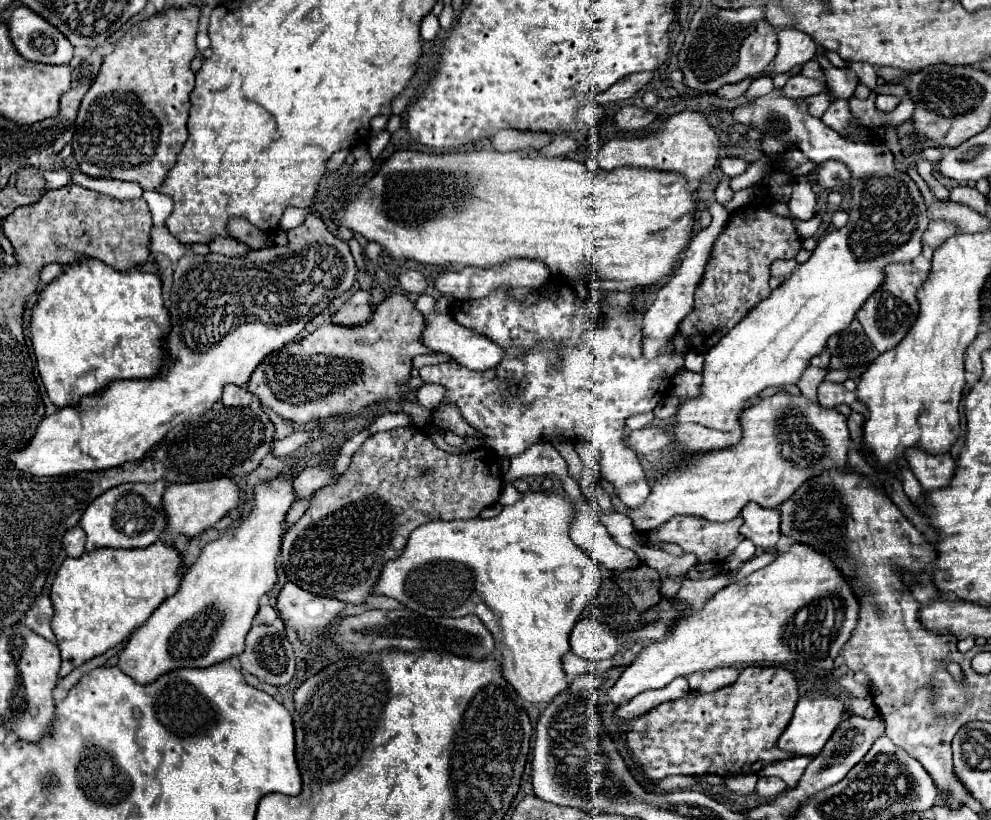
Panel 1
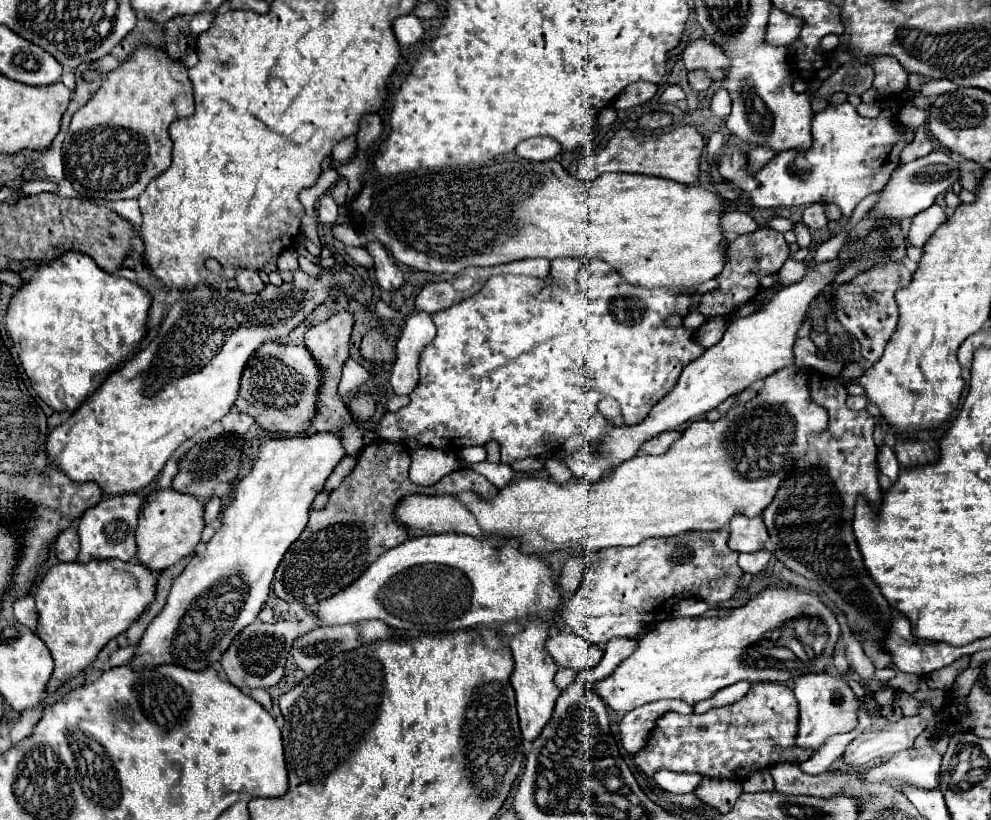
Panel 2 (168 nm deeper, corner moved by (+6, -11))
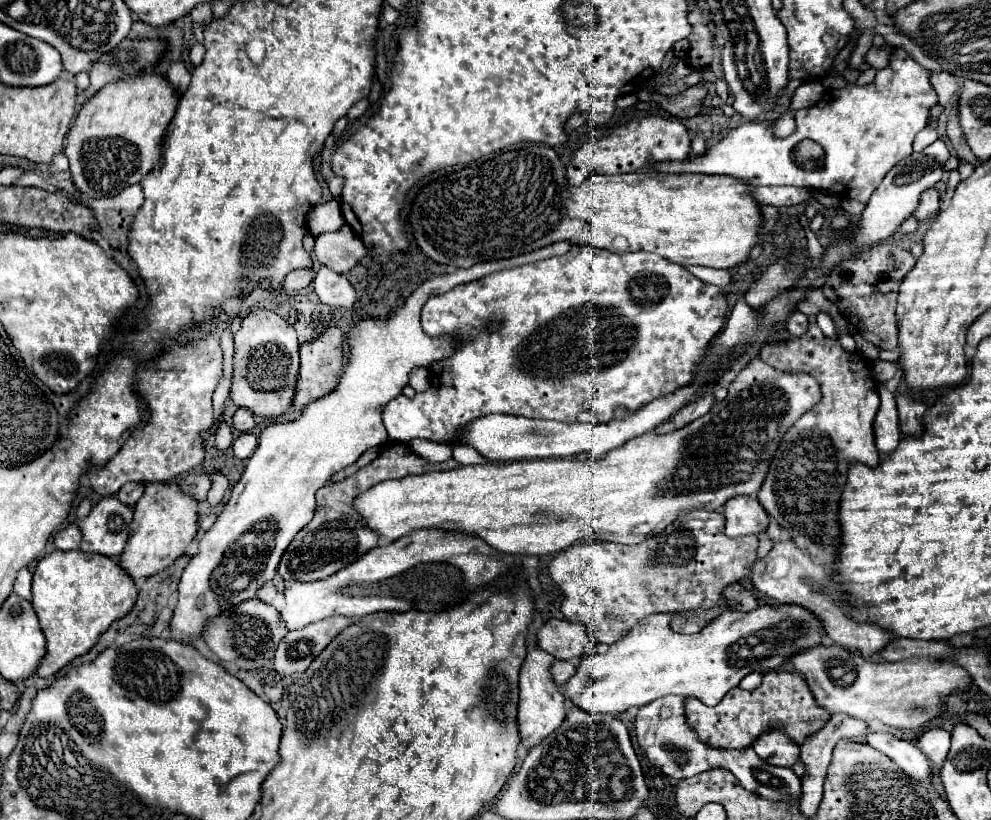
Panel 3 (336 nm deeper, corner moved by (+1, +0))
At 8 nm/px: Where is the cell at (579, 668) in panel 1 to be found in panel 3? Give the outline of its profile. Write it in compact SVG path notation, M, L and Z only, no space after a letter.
M555 660L555 664L551 666L551 674L559 686L565 686L575 670L577 670L575 664L567 662L567 660Z

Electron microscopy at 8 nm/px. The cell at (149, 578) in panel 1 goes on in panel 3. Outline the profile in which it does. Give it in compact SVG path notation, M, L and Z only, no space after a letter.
M55 550L41 558L33 572L33 608L47 638L47 654L37 674L51 678L71 660L87 654L97 644L99 636L133 608L135 600L135 582L119 566L117 558L81 550Z

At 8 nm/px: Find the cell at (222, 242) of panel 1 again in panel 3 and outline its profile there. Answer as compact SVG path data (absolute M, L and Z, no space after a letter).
M255 310L241 320L241 328L235 332L235 354L233 354L233 386L231 396L235 406L245 406L261 418L277 418L293 408L297 378L299 378L299 348L295 330L283 318L271 310Z

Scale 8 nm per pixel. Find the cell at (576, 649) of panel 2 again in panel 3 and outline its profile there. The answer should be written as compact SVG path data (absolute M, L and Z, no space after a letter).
M553 618L539 630L537 644L557 660L571 660L583 658L593 646L593 640L583 624Z

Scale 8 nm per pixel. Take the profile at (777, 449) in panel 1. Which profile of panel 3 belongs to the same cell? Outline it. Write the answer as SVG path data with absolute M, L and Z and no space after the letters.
M755 360L755 364L747 364L747 368L743 368L743 372L739 372L735 376L735 380L729 384L729 394L723 402L715 402L713 408L697 418L695 422L687 424L681 430L675 430L671 434L647 434L647 436L637 436L635 442L627 444L627 448L617 448L615 452L609 452L605 458L593 460L577 460L577 458L553 458L553 460L525 460L525 462L509 462L509 464L477 464L477 466L463 466L463 468L455 468L455 470L447 470L447 472L427 472L423 476L405 476L401 480L387 480L387 482L379 482L377 486L369 488L367 492L359 494L355 498L355 510L363 516L365 524L369 528L373 528L375 532L379 532L379 536L383 536L385 540L397 540L401 536L405 536L411 530L417 528L443 528L443 530L461 530L461 532L469 532L469 534L477 534L479 538L483 538L489 546L493 546L499 552L507 552L507 554L553 554L553 552L561 552L563 548L571 546L577 540L607 540L607 542L617 542L617 544L641 544L643 540L647 540L649 536L655 536L659 532L663 532L671 522L675 522L681 514L685 512L693 512L693 510L713 510L713 512L723 512L723 506L727 500L735 498L735 496L757 496L757 492L763 486L763 480L769 472L771 460L783 440L783 436L787 434L787 430L799 420L799 416L803 416L805 412L809 412L815 404L819 404L821 400L821 390L819 384L813 376L805 374L805 372L779 372L775 368L771 368L769 364Z

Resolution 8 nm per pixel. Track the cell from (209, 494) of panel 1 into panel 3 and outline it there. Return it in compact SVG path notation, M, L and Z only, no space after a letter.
M151 482L145 484L145 492L135 504L135 518L131 522L131 534L127 548L119 558L119 564L131 574L131 578L149 578L167 566L171 566L197 534L197 502L185 494L177 482Z

